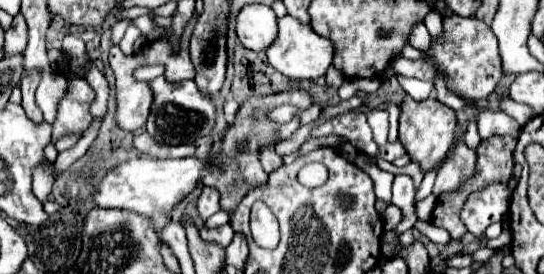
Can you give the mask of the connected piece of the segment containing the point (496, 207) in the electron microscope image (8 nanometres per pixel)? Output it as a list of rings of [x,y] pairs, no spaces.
[[[498,184],[470,194],[462,208],[462,222],[466,224],[468,232],[472,232],[474,236],[484,236],[484,230],[506,214],[510,196],[510,188]]]

